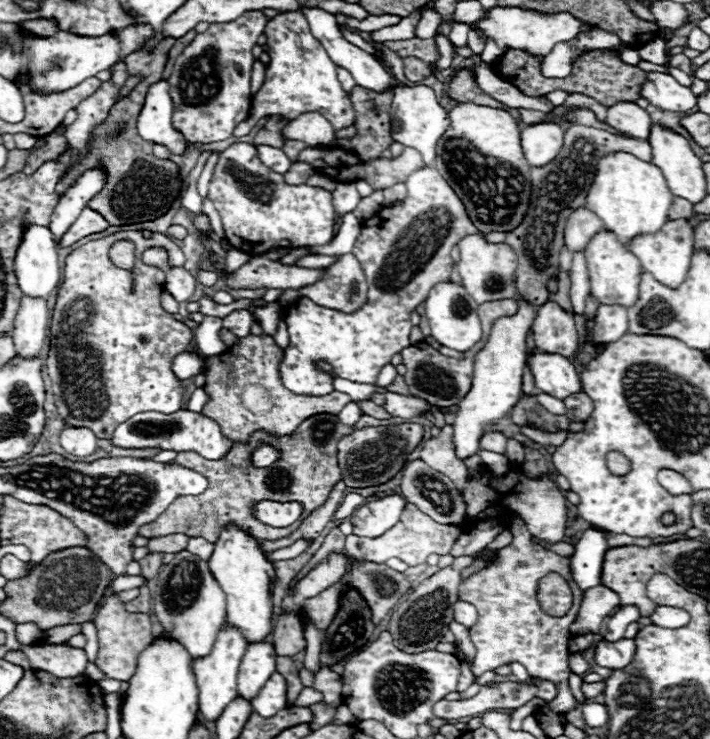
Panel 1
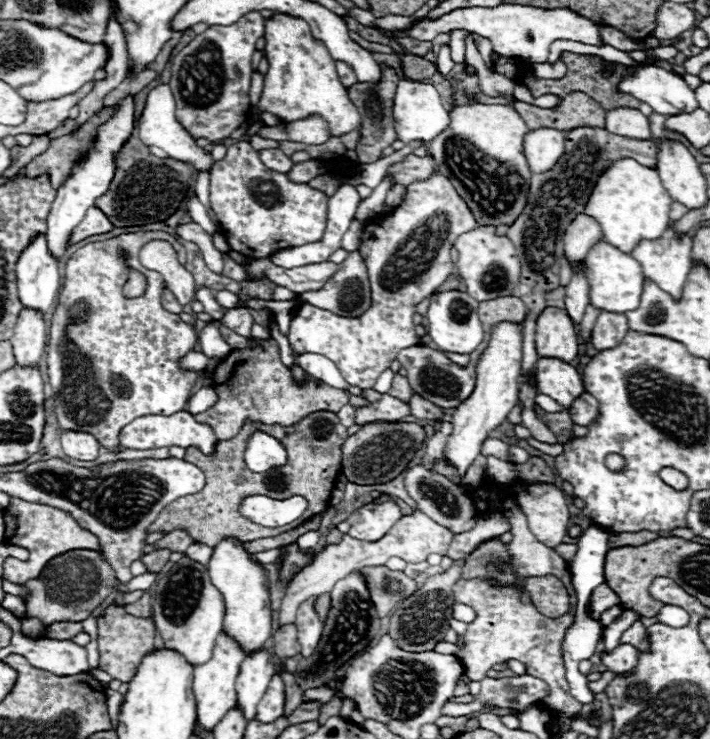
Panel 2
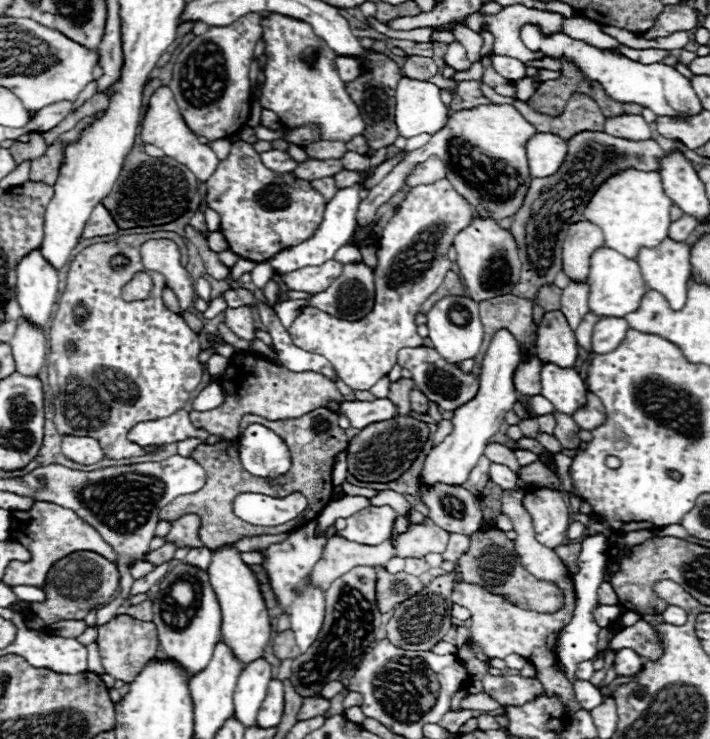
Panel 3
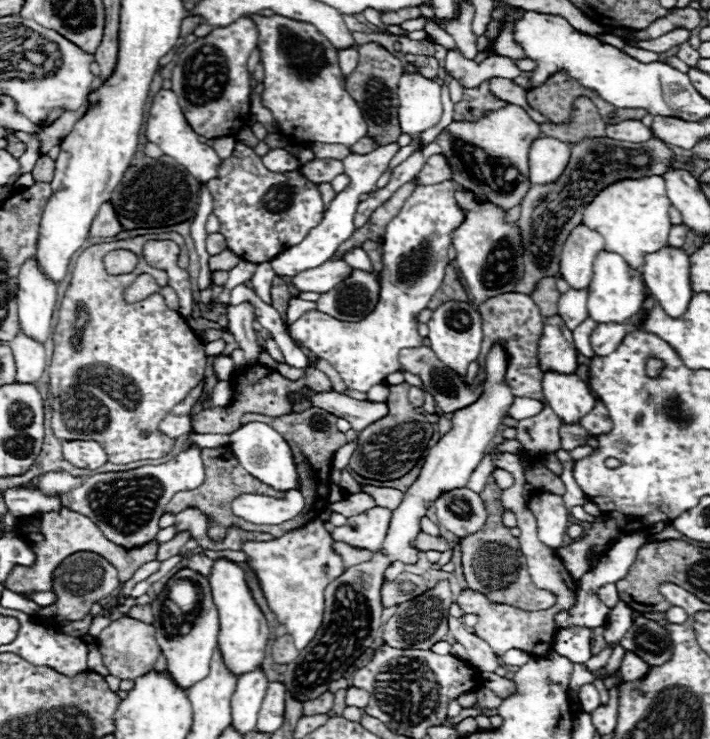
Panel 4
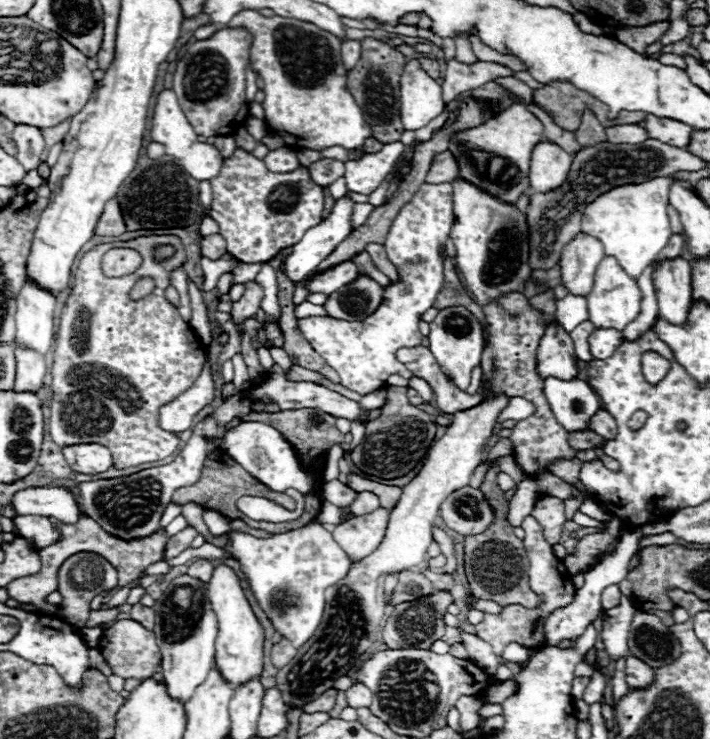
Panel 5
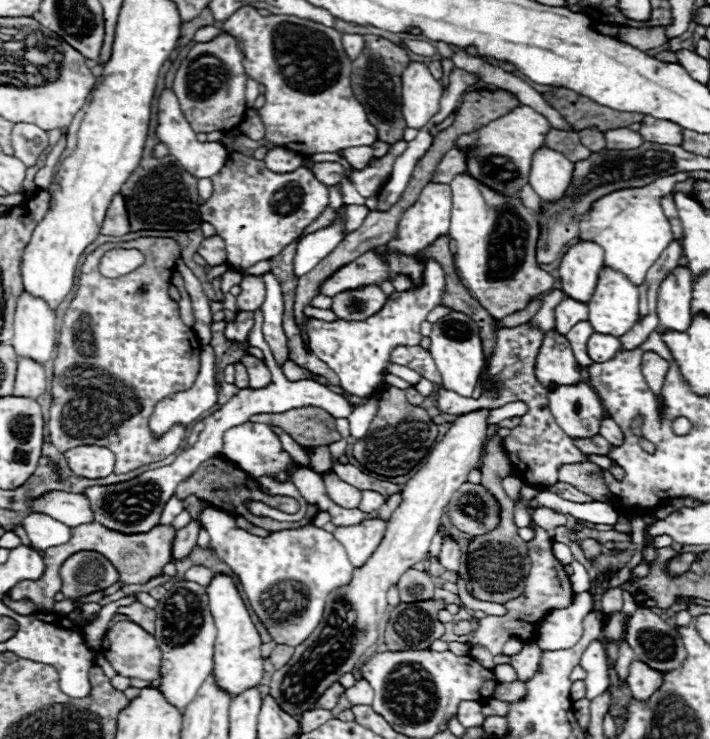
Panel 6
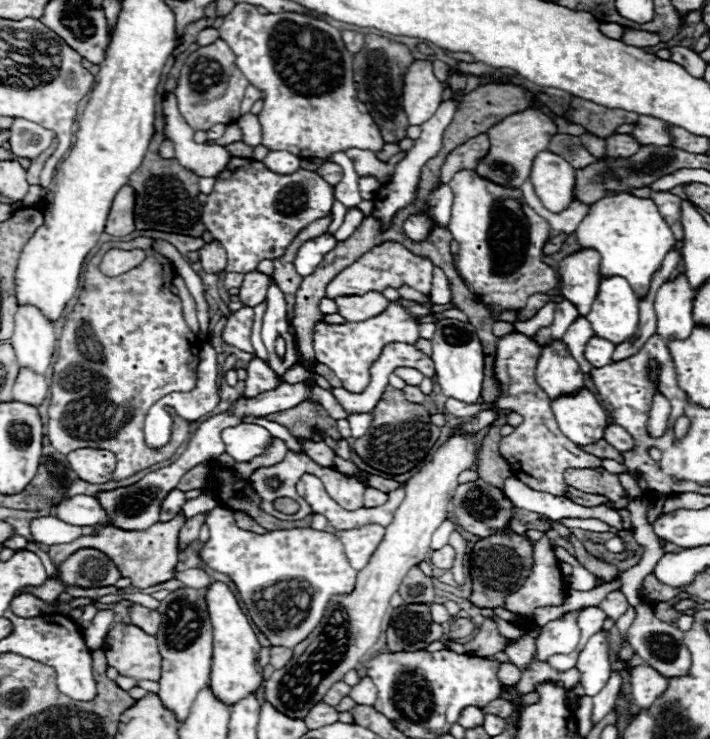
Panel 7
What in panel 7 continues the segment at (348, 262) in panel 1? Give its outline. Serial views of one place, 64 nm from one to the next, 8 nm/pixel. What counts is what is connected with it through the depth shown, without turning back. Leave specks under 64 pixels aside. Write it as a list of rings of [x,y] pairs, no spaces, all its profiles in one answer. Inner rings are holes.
[[[368,292],[362,296],[342,296],[334,298],[338,306],[338,314],[344,316],[346,322],[362,322],[374,318],[386,310],[388,300],[380,292]]]

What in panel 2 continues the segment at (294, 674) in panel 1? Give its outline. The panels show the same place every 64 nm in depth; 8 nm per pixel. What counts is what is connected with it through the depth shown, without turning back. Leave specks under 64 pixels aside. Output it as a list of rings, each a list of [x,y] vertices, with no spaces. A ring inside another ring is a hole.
[[[282,670],[280,672],[284,686],[286,686],[286,706],[284,706],[284,714],[290,714],[294,708],[298,708],[302,704],[302,690],[294,680],[294,674]]]

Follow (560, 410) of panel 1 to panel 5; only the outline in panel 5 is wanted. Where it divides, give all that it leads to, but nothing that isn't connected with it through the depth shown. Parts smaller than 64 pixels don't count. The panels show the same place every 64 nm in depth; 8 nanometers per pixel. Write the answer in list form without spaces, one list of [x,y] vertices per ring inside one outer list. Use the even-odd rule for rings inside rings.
[[[512,398],[510,400],[510,406],[506,406],[506,410],[502,410],[502,414],[498,416],[498,422],[504,422],[504,420],[522,420],[522,418],[528,418],[530,414],[534,414],[534,404],[528,402],[526,398]]]

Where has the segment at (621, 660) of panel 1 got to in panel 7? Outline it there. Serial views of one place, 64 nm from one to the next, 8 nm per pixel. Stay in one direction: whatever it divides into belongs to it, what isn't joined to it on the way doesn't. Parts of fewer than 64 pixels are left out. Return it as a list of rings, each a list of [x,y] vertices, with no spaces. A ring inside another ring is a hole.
[[[636,666],[630,670],[632,698],[640,708],[650,706],[652,700],[656,700],[658,694],[666,690],[666,686],[668,686],[668,680],[650,666]]]

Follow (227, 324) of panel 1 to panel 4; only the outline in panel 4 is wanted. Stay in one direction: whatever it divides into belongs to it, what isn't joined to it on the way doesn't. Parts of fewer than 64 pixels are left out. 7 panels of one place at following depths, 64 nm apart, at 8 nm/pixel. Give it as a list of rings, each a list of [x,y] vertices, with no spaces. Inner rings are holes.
[[[248,302],[238,304],[238,306],[228,306],[226,316],[228,316],[228,330],[234,334],[236,342],[244,350],[246,362],[248,364],[258,362],[260,350],[258,350],[258,344],[256,344],[256,332],[252,328],[254,308]]]

